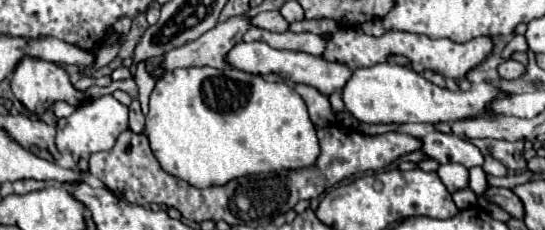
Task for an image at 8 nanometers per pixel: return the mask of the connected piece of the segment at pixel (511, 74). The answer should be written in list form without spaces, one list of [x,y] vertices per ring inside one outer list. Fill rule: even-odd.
[[[507,59],[507,61],[503,61],[503,63],[497,67],[497,71],[499,71],[499,75],[501,75],[503,79],[517,79],[517,77],[521,77],[521,75],[525,73],[525,65],[521,65],[521,63],[515,61],[515,59]]]

